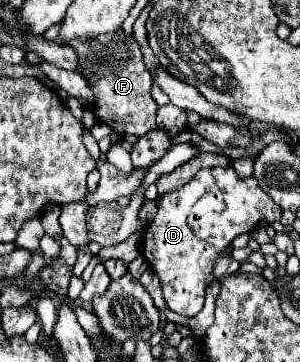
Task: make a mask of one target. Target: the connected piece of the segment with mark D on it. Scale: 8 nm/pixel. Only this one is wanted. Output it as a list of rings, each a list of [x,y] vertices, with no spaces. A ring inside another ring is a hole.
[[[231,167],[203,169],[183,189],[165,193],[155,219],[145,227],[143,255],[161,279],[167,309],[183,317],[195,317],[203,309],[205,279],[219,253],[237,235],[253,231],[261,221],[273,223],[279,219],[279,205],[259,189],[255,177],[243,181]]]

